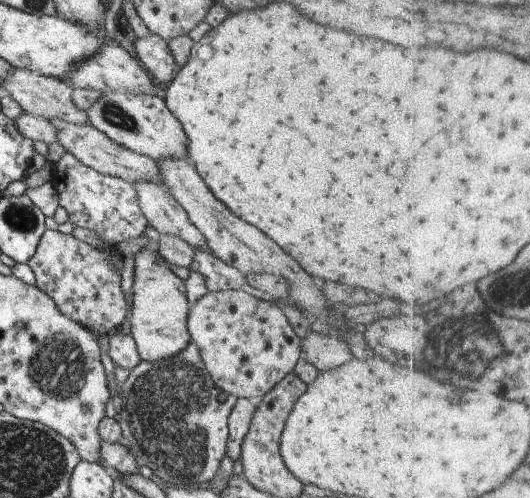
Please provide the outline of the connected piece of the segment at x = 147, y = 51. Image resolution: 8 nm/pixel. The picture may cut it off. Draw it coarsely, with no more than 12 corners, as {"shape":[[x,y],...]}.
{"shape":[[154,33],[136,38],[135,57],[155,84],[176,67],[168,42]]}

